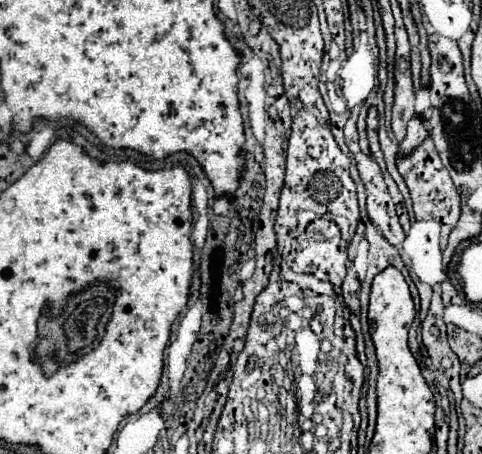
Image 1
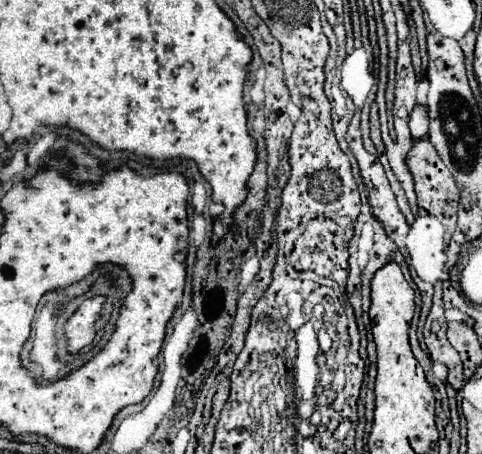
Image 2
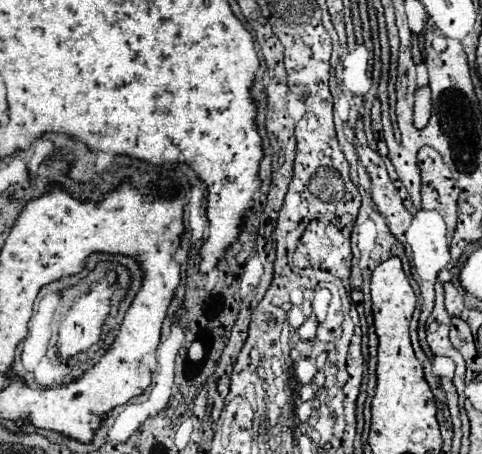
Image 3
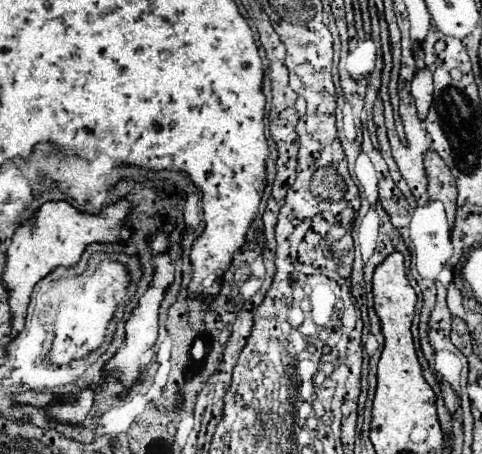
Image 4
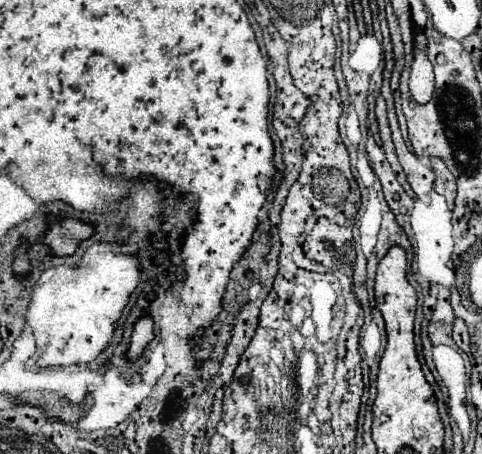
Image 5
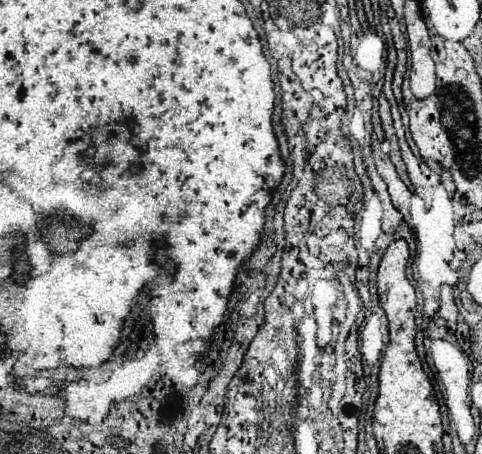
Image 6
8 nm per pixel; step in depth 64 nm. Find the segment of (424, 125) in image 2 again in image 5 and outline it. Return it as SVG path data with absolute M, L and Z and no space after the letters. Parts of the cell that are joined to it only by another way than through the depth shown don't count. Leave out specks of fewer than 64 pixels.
M416 30L414 62L410 72L410 92L418 104L428 104L428 100L434 94L434 74L432 74L432 64L420 50L422 46L426 46L426 36Z

